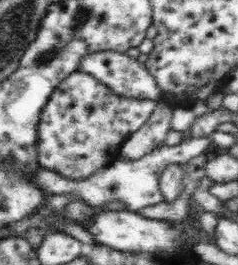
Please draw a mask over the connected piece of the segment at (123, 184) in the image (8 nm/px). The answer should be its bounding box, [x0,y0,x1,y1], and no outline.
[31,137,209,212]

